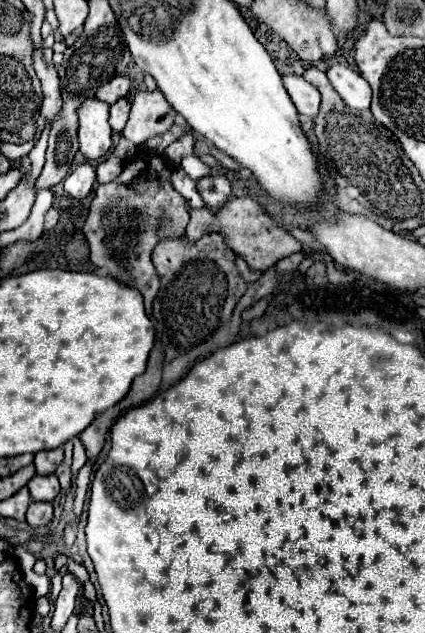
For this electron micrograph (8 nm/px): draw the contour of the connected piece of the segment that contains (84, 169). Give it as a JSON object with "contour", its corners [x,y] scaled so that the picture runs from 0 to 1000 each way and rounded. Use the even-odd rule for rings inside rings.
{"contour":[[[193,258],[151,283],[151,302],[174,314],[198,314],[212,308],[221,286],[226,286],[221,264],[212,258]]]}

